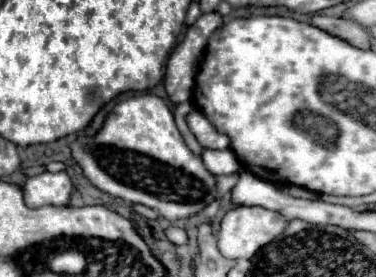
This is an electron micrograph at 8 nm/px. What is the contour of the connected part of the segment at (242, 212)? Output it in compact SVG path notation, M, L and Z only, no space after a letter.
M237 206L229 210L221 220L219 230L219 250L225 258L251 258L263 244L269 244L277 236L281 236L287 228L289 220L277 210L265 210L261 206Z

